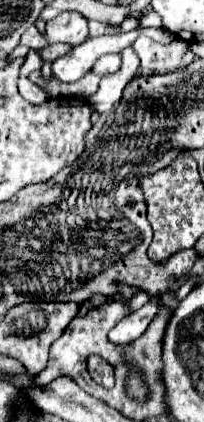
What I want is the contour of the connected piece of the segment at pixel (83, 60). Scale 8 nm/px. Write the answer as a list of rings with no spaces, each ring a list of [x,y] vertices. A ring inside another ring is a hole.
[[[135,28],[125,34],[97,36],[97,38],[83,42],[83,46],[75,46],[69,54],[57,58],[53,62],[53,76],[59,78],[61,82],[75,82],[81,76],[85,76],[103,54],[123,52],[141,34],[147,34],[149,38],[153,38],[159,44],[171,44],[173,40],[177,40],[177,36],[173,36],[173,32],[163,30],[163,28]]]

